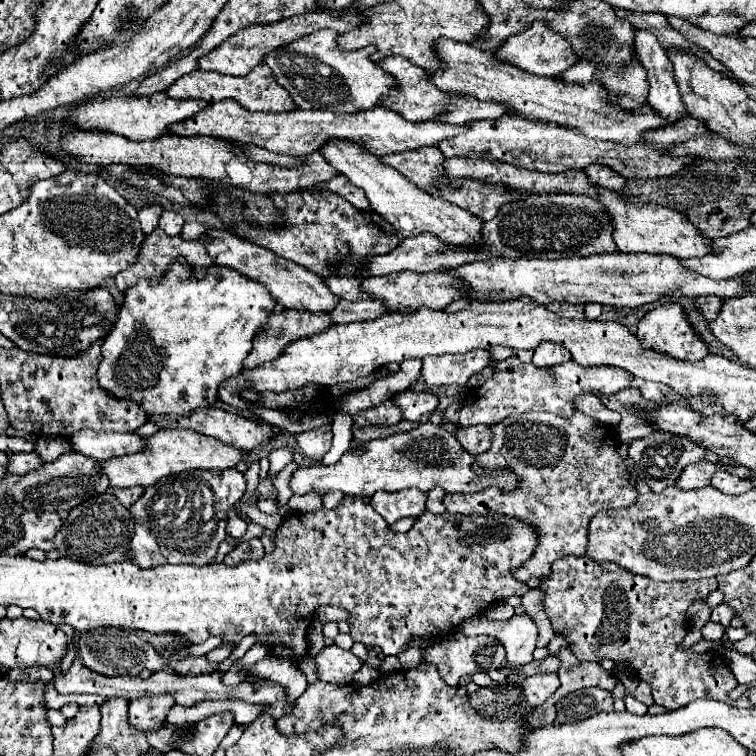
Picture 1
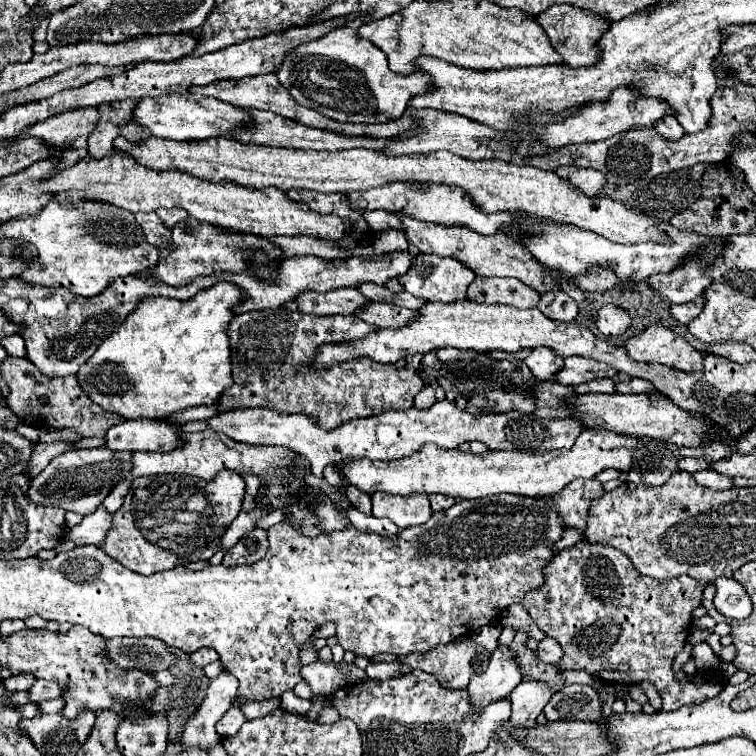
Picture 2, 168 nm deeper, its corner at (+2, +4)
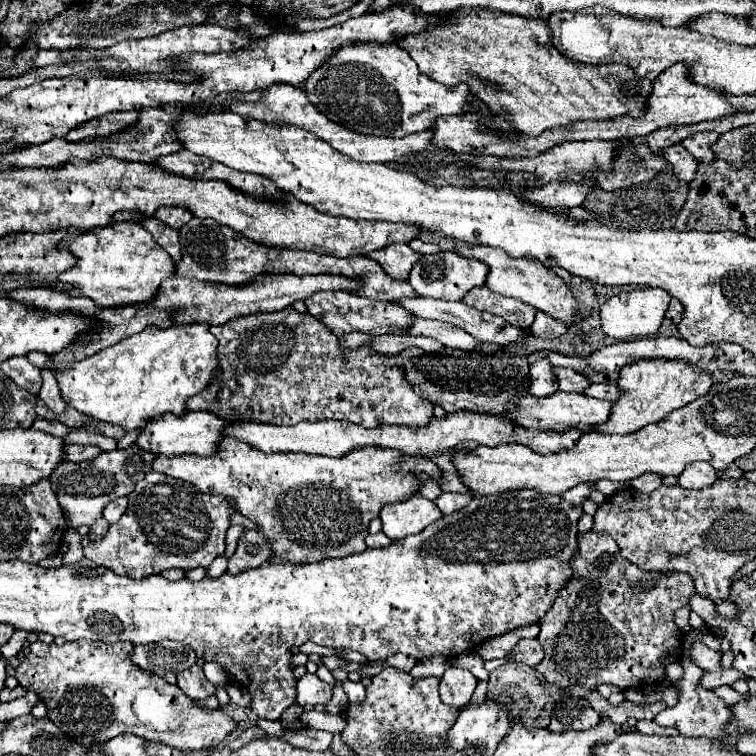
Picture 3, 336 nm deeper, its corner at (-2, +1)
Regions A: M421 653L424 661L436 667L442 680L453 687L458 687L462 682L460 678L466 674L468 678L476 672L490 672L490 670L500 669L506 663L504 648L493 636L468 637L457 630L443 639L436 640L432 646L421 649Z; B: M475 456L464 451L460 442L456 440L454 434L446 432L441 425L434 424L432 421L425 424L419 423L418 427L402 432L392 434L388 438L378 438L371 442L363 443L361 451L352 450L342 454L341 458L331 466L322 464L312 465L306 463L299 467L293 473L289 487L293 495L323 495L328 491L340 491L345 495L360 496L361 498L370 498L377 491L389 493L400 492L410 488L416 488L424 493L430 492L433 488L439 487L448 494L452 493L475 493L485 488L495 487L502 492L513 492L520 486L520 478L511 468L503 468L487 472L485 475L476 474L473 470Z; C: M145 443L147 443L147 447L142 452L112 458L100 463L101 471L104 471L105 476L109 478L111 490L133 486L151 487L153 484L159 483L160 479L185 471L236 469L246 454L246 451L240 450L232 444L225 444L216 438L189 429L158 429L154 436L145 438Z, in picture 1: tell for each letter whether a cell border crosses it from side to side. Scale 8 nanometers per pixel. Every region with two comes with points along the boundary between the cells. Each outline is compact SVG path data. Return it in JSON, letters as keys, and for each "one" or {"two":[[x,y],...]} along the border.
{"A":"one","B":"one","C":"one"}

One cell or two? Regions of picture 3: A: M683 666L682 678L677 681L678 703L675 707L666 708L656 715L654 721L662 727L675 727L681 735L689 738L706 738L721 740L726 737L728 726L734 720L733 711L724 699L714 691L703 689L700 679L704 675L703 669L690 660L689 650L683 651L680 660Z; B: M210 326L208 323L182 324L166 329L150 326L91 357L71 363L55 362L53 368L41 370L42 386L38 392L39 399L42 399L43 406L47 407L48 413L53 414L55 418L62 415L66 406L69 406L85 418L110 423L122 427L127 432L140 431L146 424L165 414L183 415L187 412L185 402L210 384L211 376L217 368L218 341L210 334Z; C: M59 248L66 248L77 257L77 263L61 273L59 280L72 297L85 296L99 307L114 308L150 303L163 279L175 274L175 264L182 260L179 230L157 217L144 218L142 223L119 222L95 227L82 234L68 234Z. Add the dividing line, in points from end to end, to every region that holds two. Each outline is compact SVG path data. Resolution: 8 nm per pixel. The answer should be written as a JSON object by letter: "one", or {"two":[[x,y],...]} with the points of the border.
{"A":"one","B":{"two":[[53,367],[58,392],[67,405]]},"C":{"two":[[141,223],[141,226],[170,255],[175,263]]}}

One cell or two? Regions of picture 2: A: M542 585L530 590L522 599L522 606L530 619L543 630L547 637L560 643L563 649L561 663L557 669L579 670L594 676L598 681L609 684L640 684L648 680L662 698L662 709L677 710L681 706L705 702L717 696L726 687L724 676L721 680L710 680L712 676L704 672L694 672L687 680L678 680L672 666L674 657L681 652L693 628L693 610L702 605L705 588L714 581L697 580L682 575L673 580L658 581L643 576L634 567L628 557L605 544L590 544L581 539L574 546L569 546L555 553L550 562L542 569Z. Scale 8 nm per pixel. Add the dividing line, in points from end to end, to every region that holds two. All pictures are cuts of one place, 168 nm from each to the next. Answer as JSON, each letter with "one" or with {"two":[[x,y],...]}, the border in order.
{"A":"one"}

